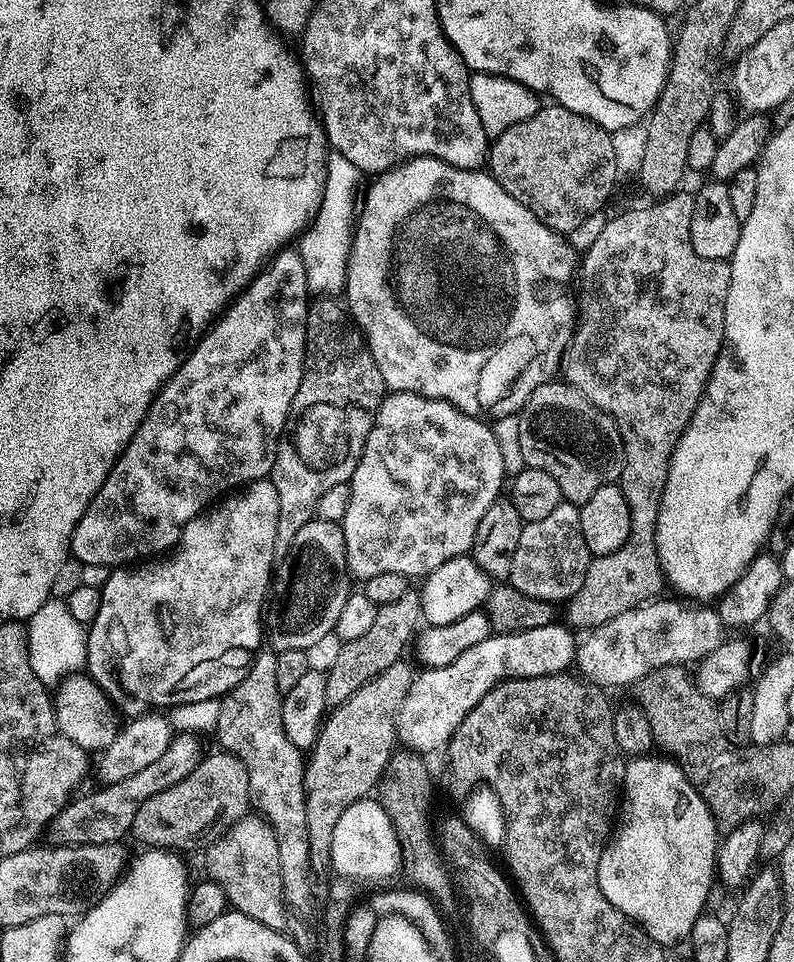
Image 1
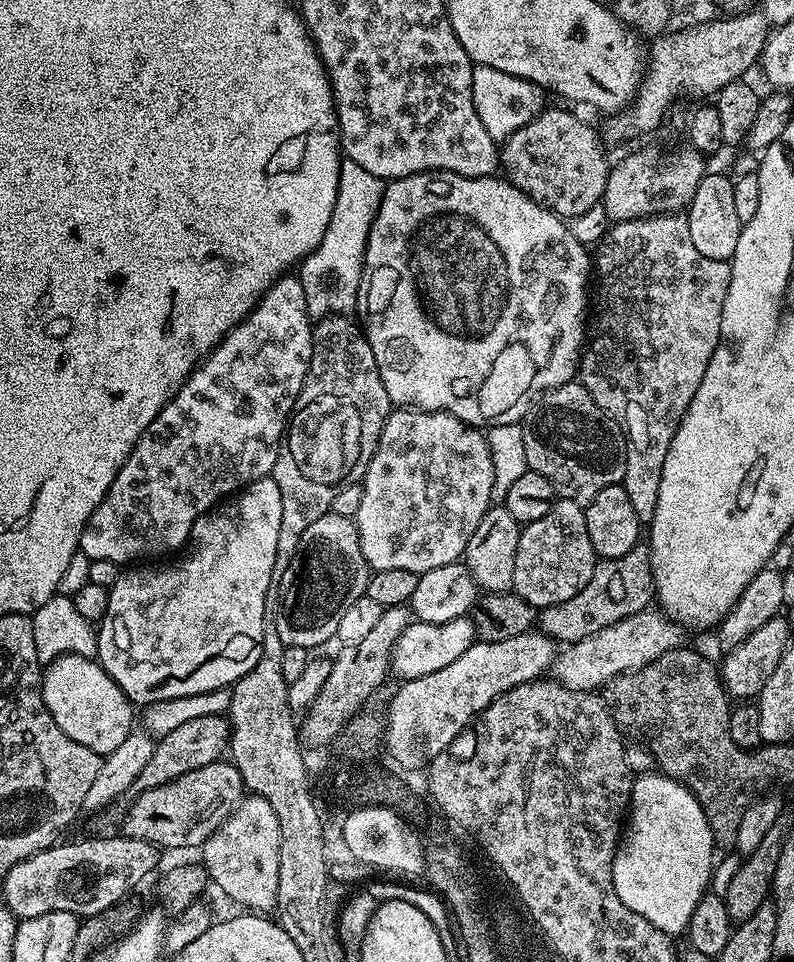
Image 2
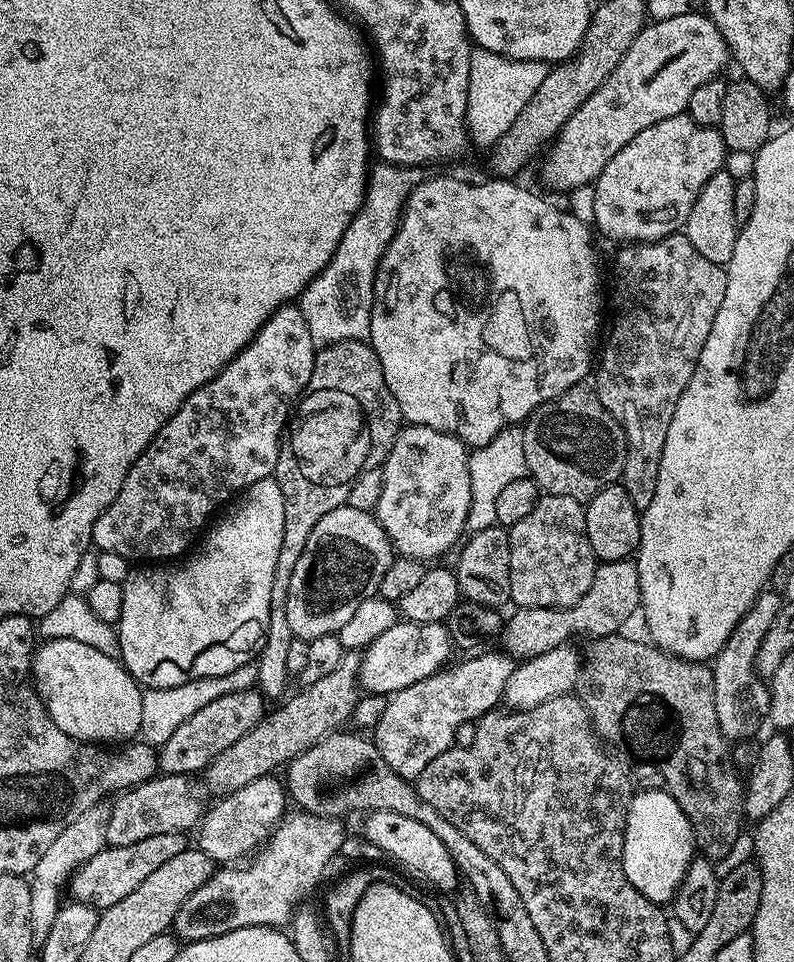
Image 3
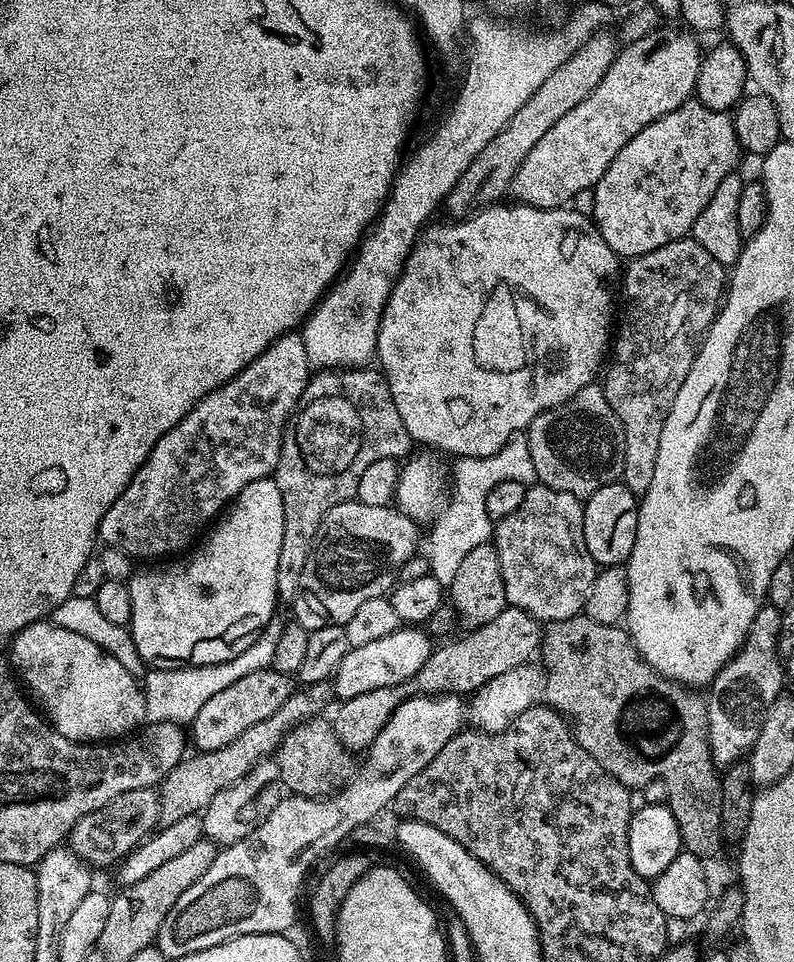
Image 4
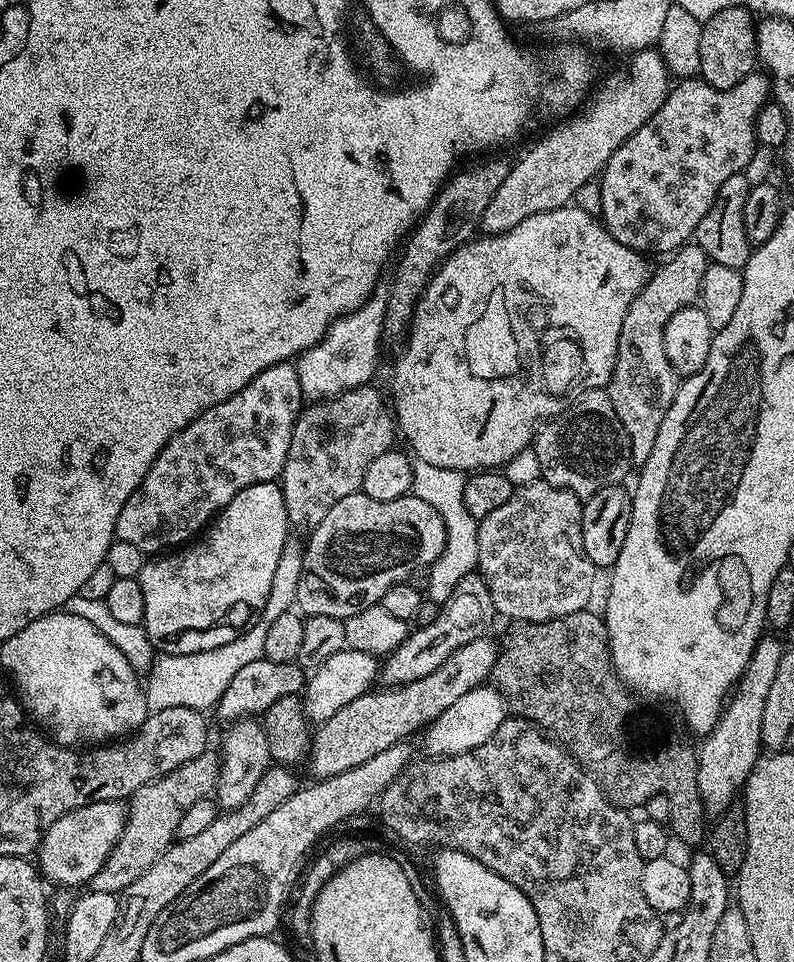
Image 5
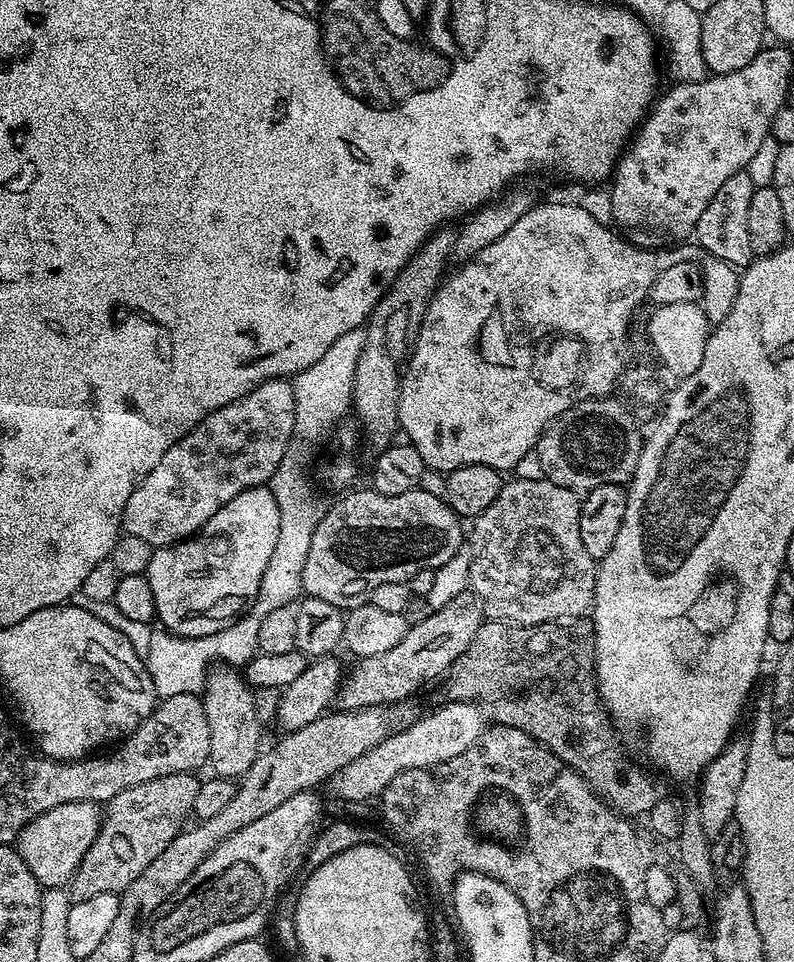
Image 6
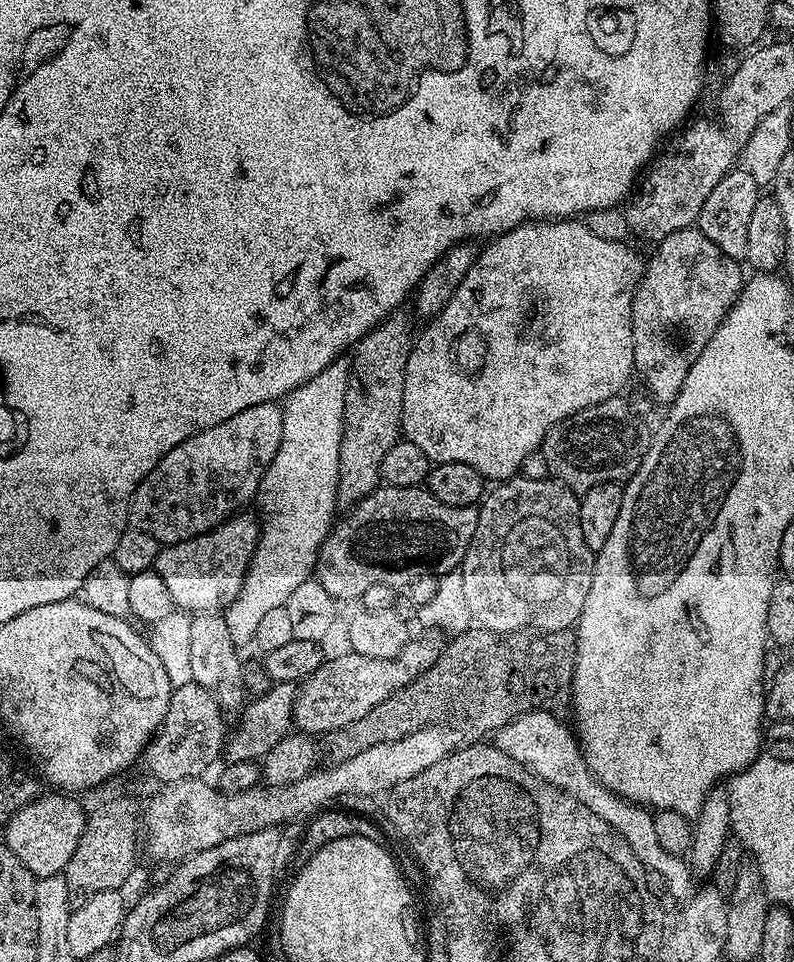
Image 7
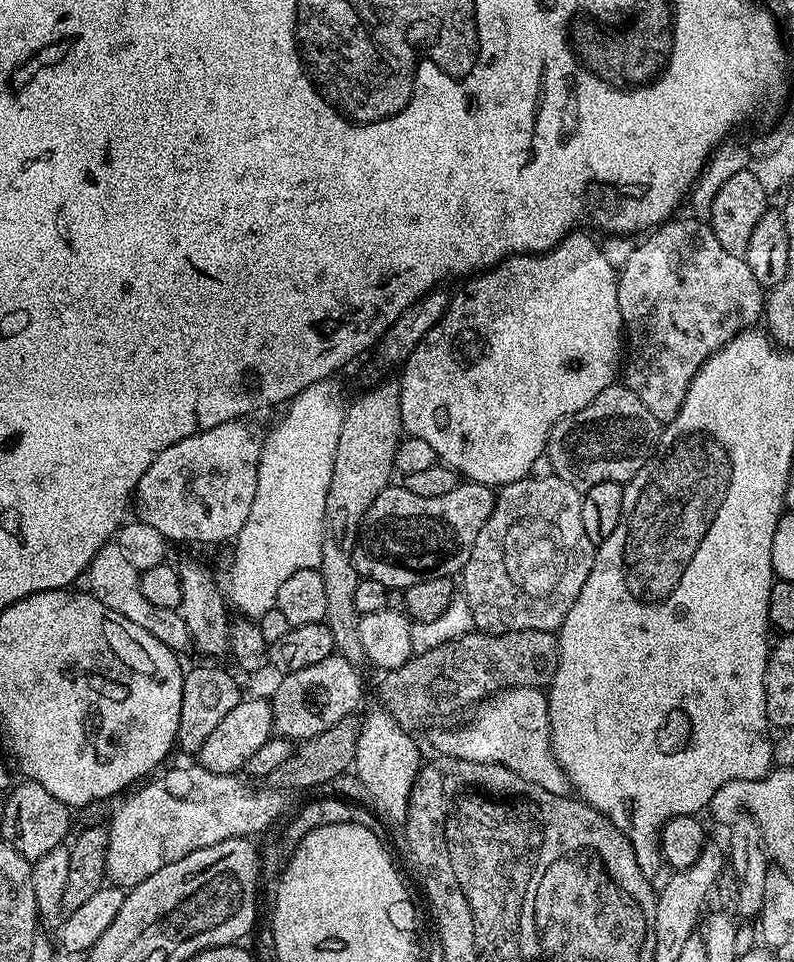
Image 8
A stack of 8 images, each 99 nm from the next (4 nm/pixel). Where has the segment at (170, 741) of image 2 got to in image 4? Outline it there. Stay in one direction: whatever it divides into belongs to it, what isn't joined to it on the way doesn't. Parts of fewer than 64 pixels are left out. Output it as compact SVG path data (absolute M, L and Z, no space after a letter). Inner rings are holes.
M275 668L254 670L254 674L246 674L246 678L238 678L234 686L226 686L214 698L206 701L206 706L198 710L190 725L190 744L197 753L218 750L222 746L230 746L238 734L246 734L250 726L270 718L274 710L278 710L293 694L293 677L286 672L277 672Z

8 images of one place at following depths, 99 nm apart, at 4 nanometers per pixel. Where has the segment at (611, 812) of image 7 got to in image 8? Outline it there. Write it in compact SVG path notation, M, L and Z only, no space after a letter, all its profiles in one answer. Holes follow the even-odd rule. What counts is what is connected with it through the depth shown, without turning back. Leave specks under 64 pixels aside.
M505 688L495 693L494 698L485 699L472 714L469 724L464 724L453 732L433 734L432 744L440 756L453 756L470 762L501 764L514 770L514 774L526 778L526 782L534 782L534 786L550 790L550 794L569 795L568 775L552 755L548 735L548 698L541 689Z

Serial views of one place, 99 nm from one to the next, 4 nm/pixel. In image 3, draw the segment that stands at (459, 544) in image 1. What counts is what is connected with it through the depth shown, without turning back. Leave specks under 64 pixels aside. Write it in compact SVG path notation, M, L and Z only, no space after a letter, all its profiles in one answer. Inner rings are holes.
M417 424L401 427L396 435L394 446L382 462L384 474L382 498L378 498L378 506L374 510L376 519L386 530L388 541L399 555L413 556L416 560L432 562L435 556L457 547L458 541L466 532L468 511L472 501L469 455L468 445L463 444L456 436Z

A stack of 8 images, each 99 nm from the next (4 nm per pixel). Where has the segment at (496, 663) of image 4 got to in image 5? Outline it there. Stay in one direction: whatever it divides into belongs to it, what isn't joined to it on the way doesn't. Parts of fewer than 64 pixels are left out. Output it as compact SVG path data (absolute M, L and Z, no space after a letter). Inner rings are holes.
M481 638L474 642L466 642L466 646L450 654L450 658L446 658L446 662L442 662L442 666L434 670L434 674L426 674L426 678L418 678L418 682L401 684L391 690L384 690L388 692L369 690L363 696L354 698L354 702L342 706L342 710L338 710L334 718L330 718L315 729L310 740L313 777L323 778L348 772L354 766L362 766L362 762L370 762L374 754L382 754L382 750L390 750L390 746L407 741L406 738L411 732L419 733L425 726L433 724L442 714L446 714L446 710L450 710L450 706L454 706L454 702L462 698L462 694L481 687L491 677L493 663L494 644L492 648L488 638Z

